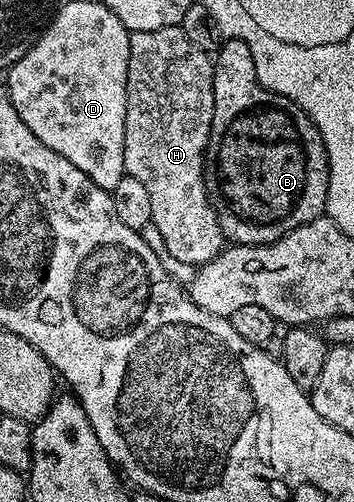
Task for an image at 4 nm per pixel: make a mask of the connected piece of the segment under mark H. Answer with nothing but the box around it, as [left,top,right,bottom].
[123,27,225,266]

